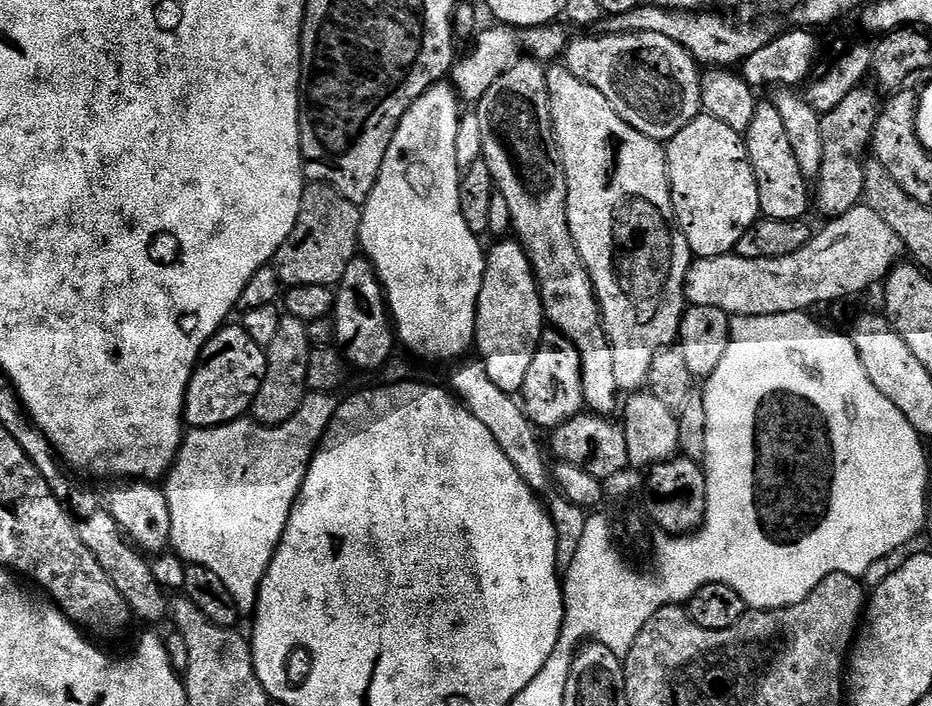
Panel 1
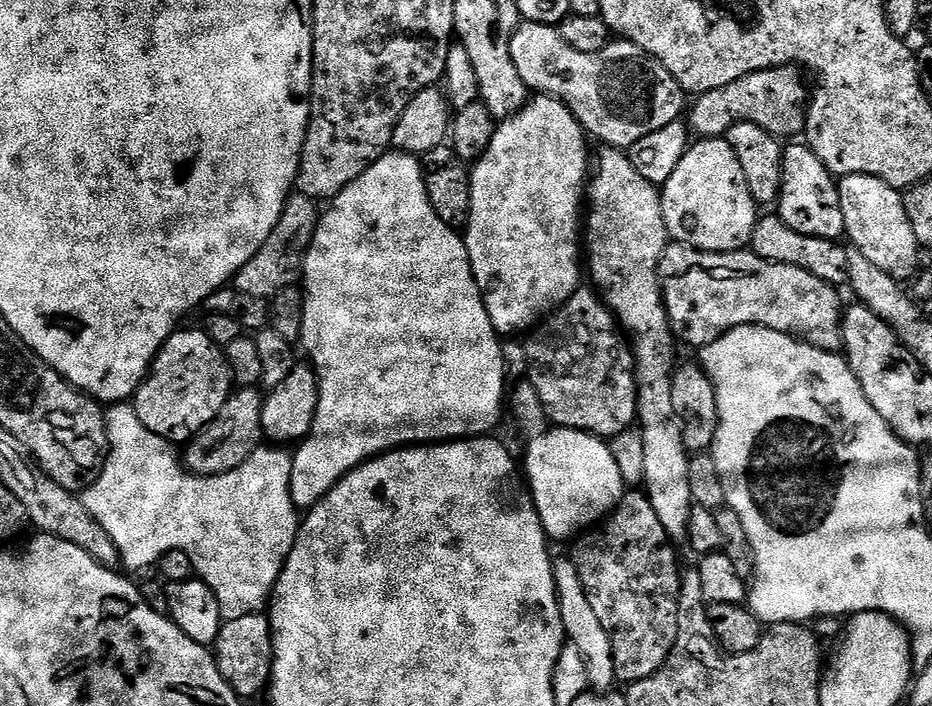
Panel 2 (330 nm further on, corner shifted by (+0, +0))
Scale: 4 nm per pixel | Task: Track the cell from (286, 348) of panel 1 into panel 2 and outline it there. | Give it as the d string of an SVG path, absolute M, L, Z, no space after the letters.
M244 386L233 391L232 396L222 406L222 410L214 417L212 423L198 436L193 436L188 448L186 464L197 476L217 476L223 472L234 470L250 458L265 439L262 426L264 399L261 389L256 386Z

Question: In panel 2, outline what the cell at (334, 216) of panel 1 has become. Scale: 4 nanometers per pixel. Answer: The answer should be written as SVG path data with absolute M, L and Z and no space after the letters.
M293 194L288 197L287 202L284 203L282 218L278 226L274 226L270 238L266 238L262 250L258 250L258 254L254 254L254 258L250 258L250 262L246 262L242 270L238 270L234 278L236 291L251 296L271 298L282 289L301 283L304 255L308 253L308 247L314 238L322 215L321 209L316 207L318 207L317 201L311 200L309 196Z

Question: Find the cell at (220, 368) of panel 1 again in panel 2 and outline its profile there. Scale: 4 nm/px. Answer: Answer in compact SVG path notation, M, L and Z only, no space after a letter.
M176 331L160 347L159 354L152 359L152 367L148 369L148 377L140 383L140 389L137 390L134 397L136 416L144 423L146 430L158 434L162 439L176 446L180 446L180 443L183 445L185 442L191 441L193 436L200 435L222 410L222 406L226 406L226 402L234 391L232 371L227 358L224 357L224 348L213 342L207 331L184 331Z

